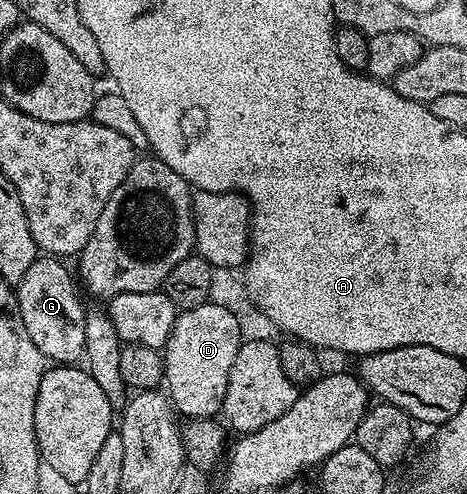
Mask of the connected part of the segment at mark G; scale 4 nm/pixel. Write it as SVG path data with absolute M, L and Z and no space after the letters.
M48 255L35 258L17 282L16 304L29 338L42 355L51 362L72 365L79 362L85 354L86 309L82 307L72 277L63 265L65 264L61 260Z

